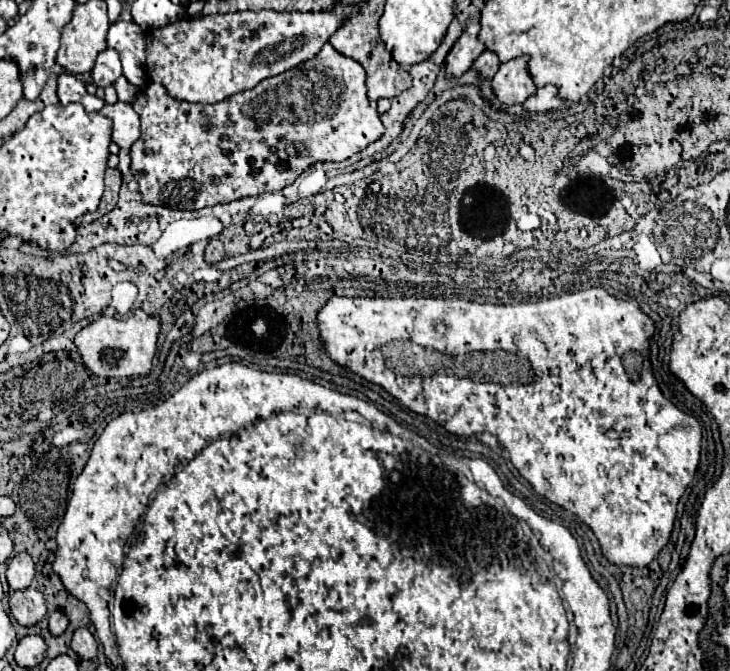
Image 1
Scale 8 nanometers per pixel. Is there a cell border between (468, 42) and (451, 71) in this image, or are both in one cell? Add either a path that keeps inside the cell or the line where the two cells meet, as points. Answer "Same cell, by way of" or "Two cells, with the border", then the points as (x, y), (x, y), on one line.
Same cell, by way of (455, 66)

